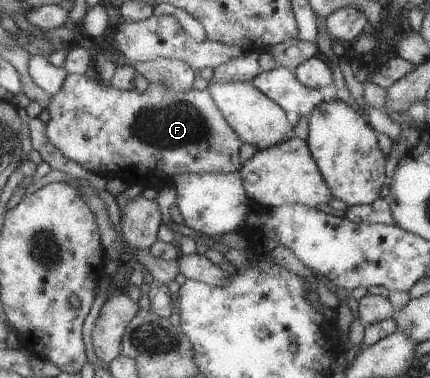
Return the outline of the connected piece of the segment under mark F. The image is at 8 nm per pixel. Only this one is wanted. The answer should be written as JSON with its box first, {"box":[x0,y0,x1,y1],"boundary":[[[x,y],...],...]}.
{"box":[47,73,243,189],"boundary":[[[67,73],[62,87],[59,92],[54,95],[52,103],[47,108],[50,119],[47,123],[47,136],[49,140],[63,153],[65,158],[76,162],[85,170],[91,171],[93,174],[103,176],[105,178],[119,178],[122,182],[126,182],[129,185],[139,184],[143,188],[151,187],[161,189],[169,185],[173,178],[181,173],[230,173],[239,170],[240,160],[238,152],[240,146],[243,144],[242,140],[233,132],[233,129],[222,118],[219,109],[214,105],[213,99],[207,89],[202,91],[193,90],[193,88],[180,92],[175,92],[169,87],[162,85],[161,83],[151,83],[144,93],[135,91],[124,91],[114,89],[105,84],[102,81],[92,81],[85,78],[85,75],[76,75],[73,73]]]}

